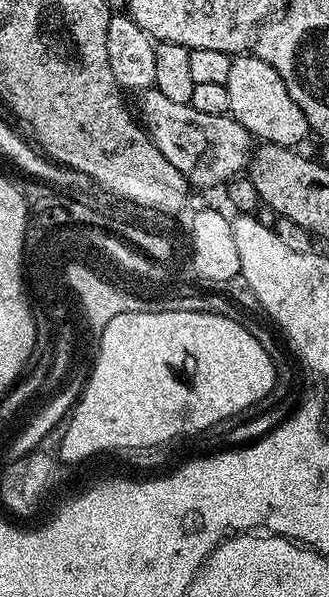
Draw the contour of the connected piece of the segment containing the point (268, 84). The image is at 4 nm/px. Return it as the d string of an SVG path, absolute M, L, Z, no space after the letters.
M241 53L233 58L226 86L230 93L230 114L245 127L249 135L264 143L293 149L299 148L304 138L309 138L306 113L298 109L282 77L278 77L278 73L256 54Z

